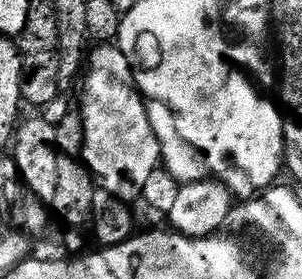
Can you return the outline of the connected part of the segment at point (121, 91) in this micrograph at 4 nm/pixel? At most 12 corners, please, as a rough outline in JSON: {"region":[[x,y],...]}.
{"region":[[90,52],[80,159],[132,203],[162,164],[127,59]]}

